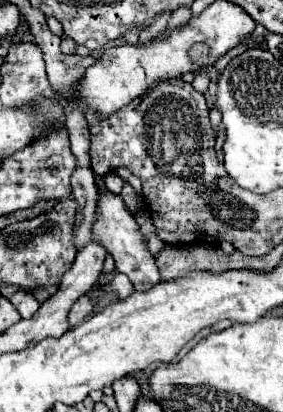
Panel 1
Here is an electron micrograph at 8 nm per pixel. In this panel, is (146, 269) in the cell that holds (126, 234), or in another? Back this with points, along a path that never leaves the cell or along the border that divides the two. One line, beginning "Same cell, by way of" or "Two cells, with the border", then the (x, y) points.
Same cell, by way of (136, 249)

